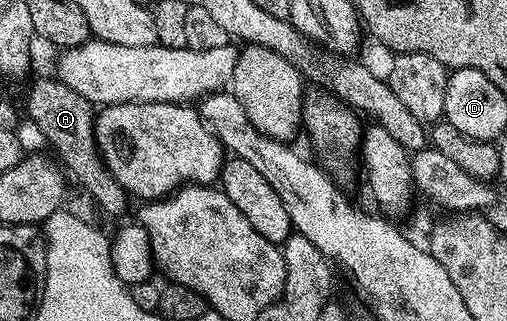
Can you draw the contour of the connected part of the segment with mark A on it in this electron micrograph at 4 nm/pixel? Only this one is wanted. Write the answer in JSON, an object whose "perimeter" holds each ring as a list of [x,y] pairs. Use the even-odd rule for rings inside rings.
{"perimeter":[[[60,78],[52,79],[37,80],[29,88],[25,108],[29,111],[34,126],[41,131],[42,138],[57,151],[56,159],[63,165],[64,171],[70,177],[73,175],[85,187],[86,194],[107,215],[123,215],[127,194],[123,186],[119,186],[119,182],[115,182],[115,178],[105,169],[105,163],[97,153],[97,145],[93,139],[94,105],[87,98],[75,94],[75,90],[71,90],[71,86],[67,86]]]}

